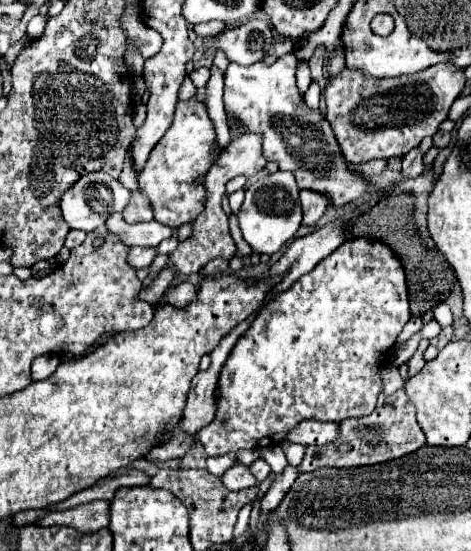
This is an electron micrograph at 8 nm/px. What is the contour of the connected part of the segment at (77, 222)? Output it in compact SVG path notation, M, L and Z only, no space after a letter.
M91 173L81 177L63 197L61 197L61 211L63 211L63 219L69 225L69 229L81 229L85 233L95 231L99 225L103 225L107 221L109 215L123 211L129 203L129 191L113 177L109 177L107 173Z

